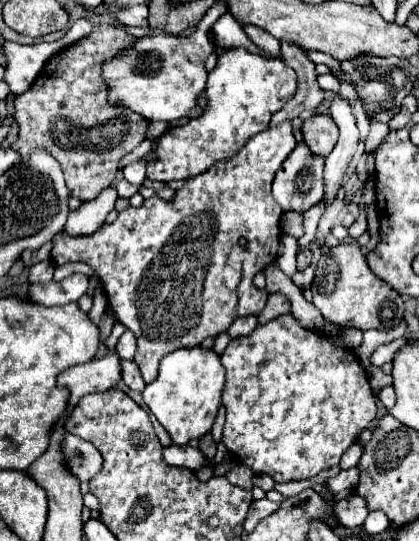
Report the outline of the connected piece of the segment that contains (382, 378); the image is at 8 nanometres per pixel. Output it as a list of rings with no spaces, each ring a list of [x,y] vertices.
[[[370,366],[367,367],[367,371],[369,373],[369,383],[373,393],[392,384],[391,374],[384,373],[380,367]]]

